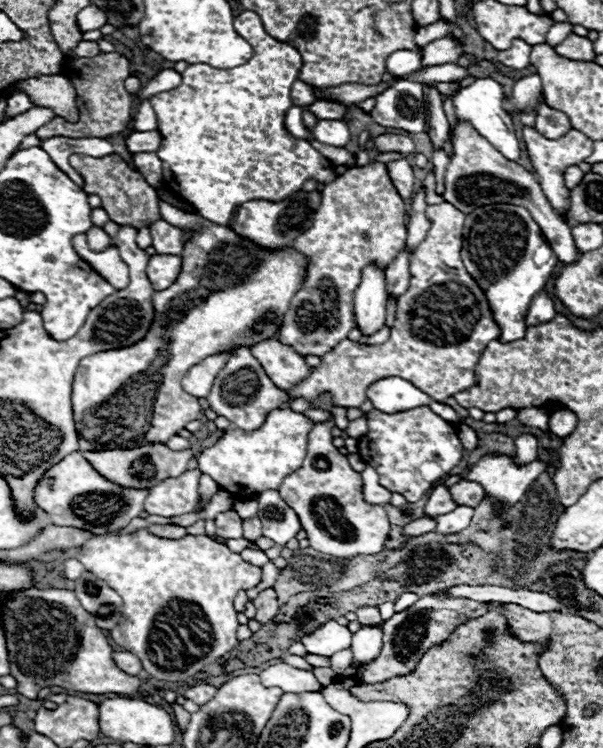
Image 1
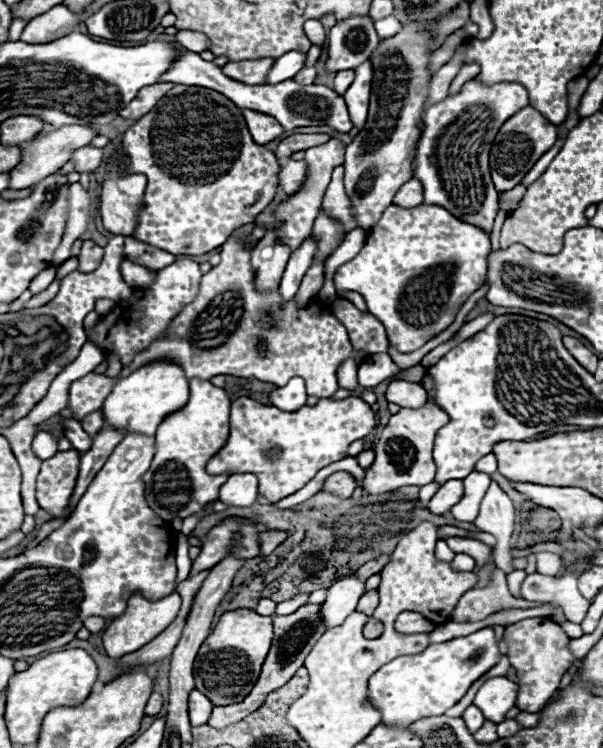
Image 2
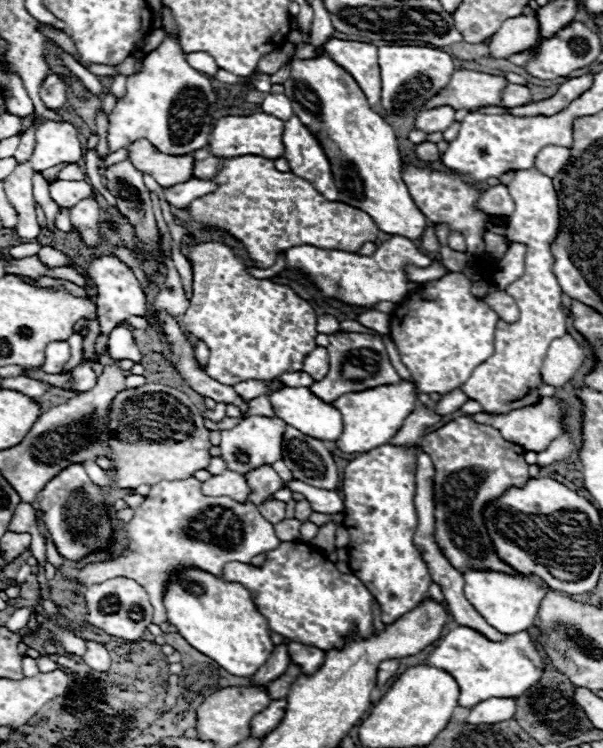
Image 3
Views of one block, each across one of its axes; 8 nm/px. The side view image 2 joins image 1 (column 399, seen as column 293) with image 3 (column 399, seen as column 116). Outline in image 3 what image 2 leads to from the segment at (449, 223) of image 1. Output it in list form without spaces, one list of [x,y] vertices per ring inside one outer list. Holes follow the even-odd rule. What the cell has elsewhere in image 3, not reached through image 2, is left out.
[[[336,332],[330,336],[330,370],[328,374],[310,386],[310,390],[324,402],[334,402],[338,396],[348,392],[360,392],[382,384],[398,384],[400,376],[394,370],[382,334],[360,334],[360,332]]]

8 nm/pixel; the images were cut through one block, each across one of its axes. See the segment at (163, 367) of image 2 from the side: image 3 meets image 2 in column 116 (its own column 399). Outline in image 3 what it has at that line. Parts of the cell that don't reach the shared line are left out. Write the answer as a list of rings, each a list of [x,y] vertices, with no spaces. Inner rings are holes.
[[[400,380],[400,384],[386,384],[386,386],[376,386],[370,390],[362,390],[362,392],[352,392],[352,394],[344,394],[338,400],[332,402],[340,412],[342,412],[342,422],[344,422],[344,430],[340,440],[336,442],[336,446],[342,452],[366,452],[376,448],[378,444],[386,444],[388,440],[392,440],[398,432],[398,428],[402,426],[402,422],[406,420],[406,416],[416,408],[418,404],[418,388],[416,382],[408,382],[408,380]]]

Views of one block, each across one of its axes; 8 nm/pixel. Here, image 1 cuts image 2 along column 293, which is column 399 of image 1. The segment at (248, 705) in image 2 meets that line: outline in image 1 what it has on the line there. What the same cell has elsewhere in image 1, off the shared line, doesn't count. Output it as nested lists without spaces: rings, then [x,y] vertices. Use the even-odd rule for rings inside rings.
[[[434,594],[422,596],[414,606],[394,614],[390,620],[384,622],[380,654],[372,664],[366,664],[358,670],[360,682],[376,684],[376,682],[390,680],[394,676],[408,676],[432,646],[438,646],[440,642],[448,640],[452,632],[466,620],[484,616],[486,610],[488,610],[486,604],[466,600],[466,598],[438,598]]]

